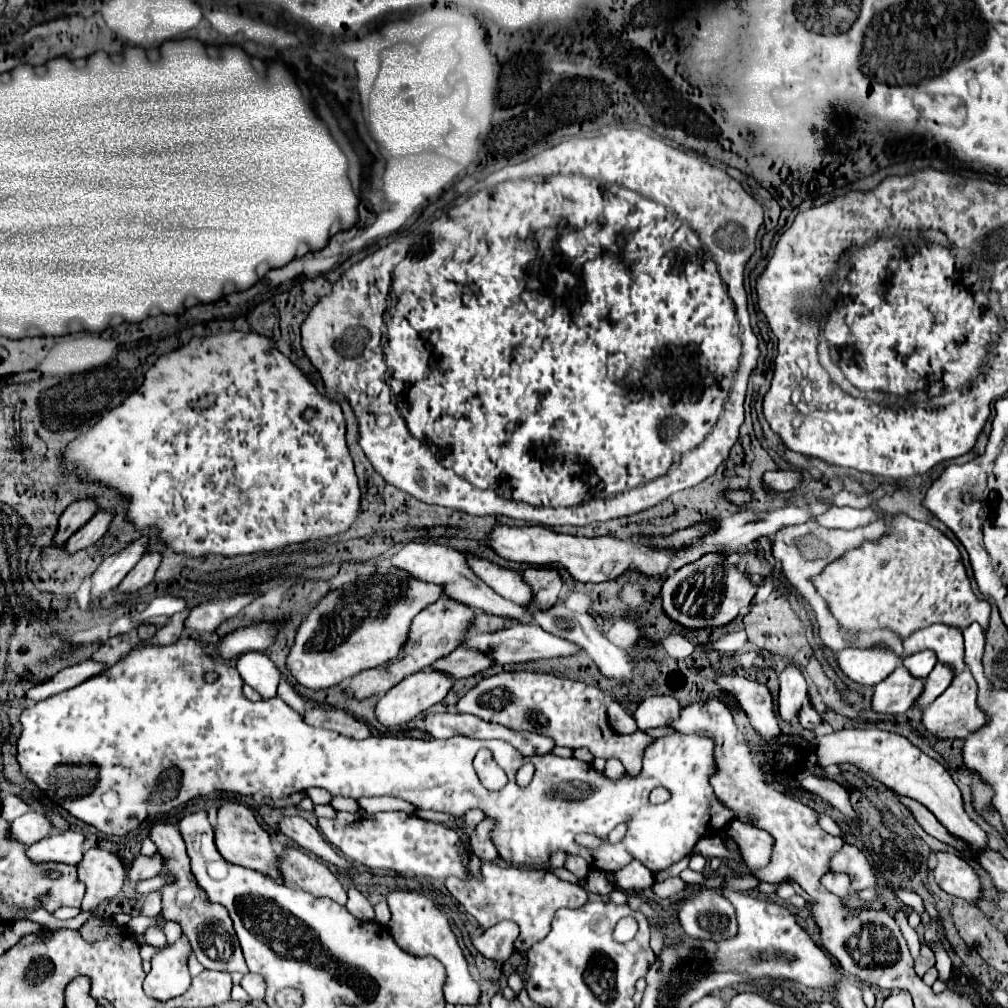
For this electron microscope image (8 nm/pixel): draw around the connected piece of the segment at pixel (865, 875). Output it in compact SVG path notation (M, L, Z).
M843 844L843 848L831 858L831 870L833 872L847 872L853 882L853 890L867 890L877 886L877 876L873 870L873 864L853 844Z

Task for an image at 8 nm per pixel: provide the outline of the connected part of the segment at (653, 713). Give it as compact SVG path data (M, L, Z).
M651 696L639 704L633 718L640 730L665 726L679 714L679 702L673 696Z

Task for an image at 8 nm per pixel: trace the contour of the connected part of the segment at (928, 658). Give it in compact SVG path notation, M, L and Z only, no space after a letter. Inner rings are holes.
M933 650L915 652L915 656L903 658L903 666L917 678L925 678L933 670L935 664L937 664L937 656L933 656Z

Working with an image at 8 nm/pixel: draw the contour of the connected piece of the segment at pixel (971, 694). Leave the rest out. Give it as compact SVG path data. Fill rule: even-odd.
M969 670L959 672L951 686L923 710L923 724L937 738L967 738L971 732L979 730L987 722L985 712L981 712L977 704L977 682L973 680Z

